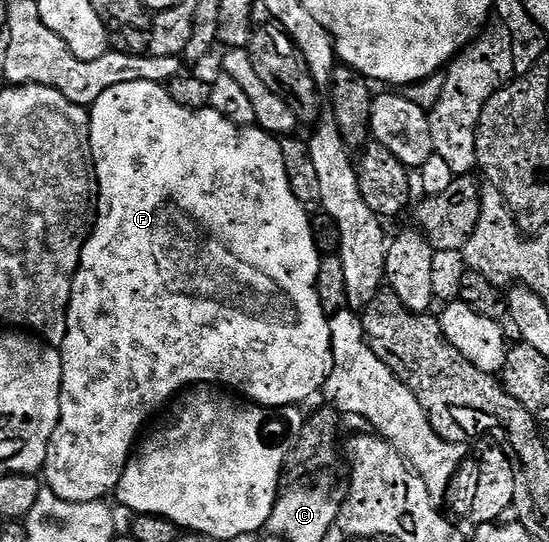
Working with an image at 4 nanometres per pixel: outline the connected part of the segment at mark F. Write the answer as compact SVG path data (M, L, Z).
M123 82L119 86L111 86L111 90L103 90L99 98L88 109L89 129L91 130L91 154L93 155L93 175L95 177L95 223L92 225L89 238L86 240L81 251L81 261L77 267L77 273L73 279L73 289L69 299L69 313L67 314L67 334L65 341L59 345L61 361L63 362L63 378L61 379L61 413L57 429L53 435L53 440L49 443L49 453L45 459L43 469L43 480L47 487L57 495L60 500L75 502L76 504L86 504L92 500L104 501L105 495L112 493L117 487L119 478L123 474L125 464L128 462L139 437L142 435L141 427L148 422L149 416L153 416L180 388L185 388L188 384L205 384L201 386L213 386L209 384L226 384L226 389L240 394L246 401L259 404L274 410L284 410L290 406L304 405L304 400L308 396L313 396L322 391L325 386L325 379L329 376L329 371L333 365L333 347L331 346L331 330L329 329L329 317L325 315L323 306L319 302L317 293L317 275L319 274L319 262L322 253L317 252L317 240L313 237L313 228L309 225L311 216L305 212L303 206L299 204L299 199L292 193L291 183L288 181L287 167L284 166L283 150L281 140L271 132L264 132L256 126L241 128L238 124L232 124L223 114L219 114L214 108L200 108L199 110L187 110L171 98L168 87L165 84L155 82Z

